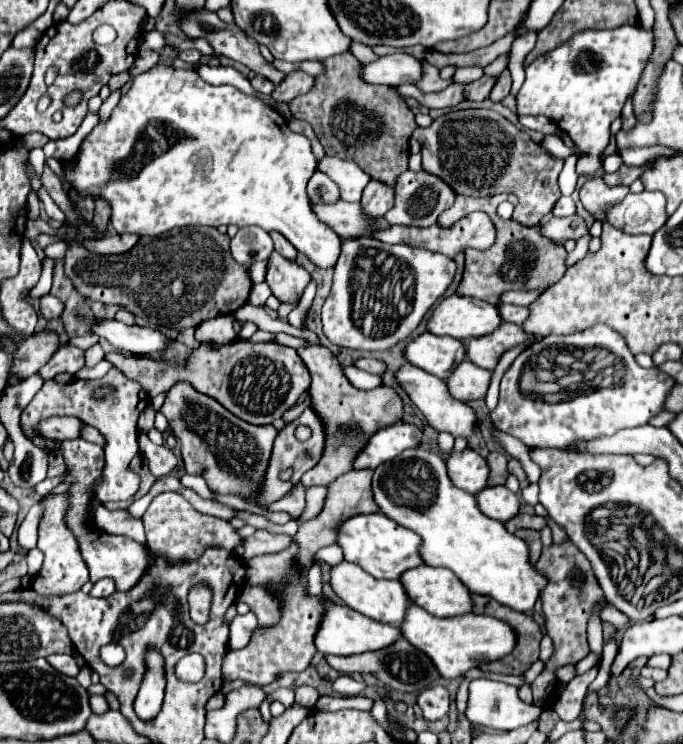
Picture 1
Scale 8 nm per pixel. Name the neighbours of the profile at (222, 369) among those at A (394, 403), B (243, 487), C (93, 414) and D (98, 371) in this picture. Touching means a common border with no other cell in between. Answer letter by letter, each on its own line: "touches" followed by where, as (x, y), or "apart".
A: touches (307, 368)
B: touches (217, 401)
C: touches (133, 380)
D: touches (110, 362)

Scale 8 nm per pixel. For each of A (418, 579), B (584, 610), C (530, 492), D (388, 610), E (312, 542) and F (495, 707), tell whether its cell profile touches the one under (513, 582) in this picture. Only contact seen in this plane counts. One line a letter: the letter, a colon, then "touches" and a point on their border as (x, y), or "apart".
A: touches (453, 573)
B: touches (545, 575)
C: apart
D: apart
E: touches (373, 492)
F: apart

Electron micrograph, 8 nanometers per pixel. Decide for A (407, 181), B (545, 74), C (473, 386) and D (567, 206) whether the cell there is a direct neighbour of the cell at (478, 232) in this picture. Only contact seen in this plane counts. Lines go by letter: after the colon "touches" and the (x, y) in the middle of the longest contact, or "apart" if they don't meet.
A: touches (414, 225)
B: apart
C: apart
D: apart

